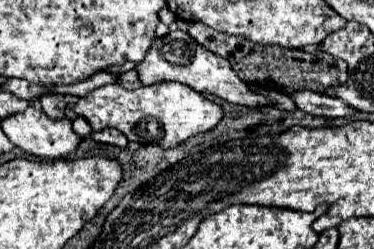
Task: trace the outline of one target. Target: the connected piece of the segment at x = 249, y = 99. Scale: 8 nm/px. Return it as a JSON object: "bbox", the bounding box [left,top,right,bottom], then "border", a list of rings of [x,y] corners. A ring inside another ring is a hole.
{"bbox":[135,31,273,107],"border":[[[171,31],[165,37],[155,37],[153,45],[149,47],[145,59],[137,63],[135,67],[141,85],[153,85],[161,81],[179,81],[195,89],[197,93],[211,93],[217,95],[229,103],[235,105],[247,105],[247,107],[261,107],[273,103],[271,99],[249,91],[249,87],[239,81],[235,71],[229,67],[229,61],[211,53],[209,49],[203,49],[189,33],[185,31]]]}

